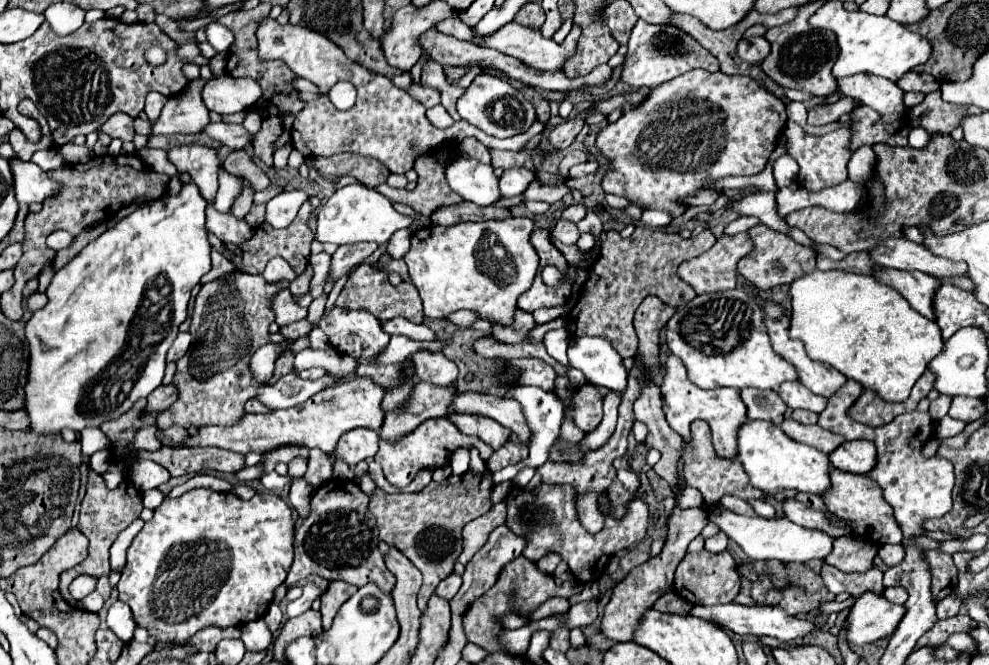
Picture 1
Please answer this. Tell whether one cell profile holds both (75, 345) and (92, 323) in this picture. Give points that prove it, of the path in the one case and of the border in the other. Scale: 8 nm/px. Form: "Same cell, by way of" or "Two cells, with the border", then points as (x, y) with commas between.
Same cell, by way of (80, 332)

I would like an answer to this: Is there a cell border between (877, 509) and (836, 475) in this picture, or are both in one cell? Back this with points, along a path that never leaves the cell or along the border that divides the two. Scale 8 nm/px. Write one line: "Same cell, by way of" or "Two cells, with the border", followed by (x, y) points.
Same cell, by way of (857, 491)

